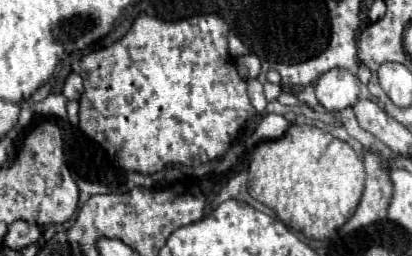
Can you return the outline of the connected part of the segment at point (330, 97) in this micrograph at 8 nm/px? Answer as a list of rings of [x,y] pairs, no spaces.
[[[345,68],[329,70],[319,78],[315,94],[325,110],[345,110],[357,102],[359,94],[357,76],[353,76]]]

